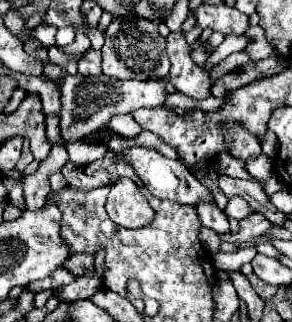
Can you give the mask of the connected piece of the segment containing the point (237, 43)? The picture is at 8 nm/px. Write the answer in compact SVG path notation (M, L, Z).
M226 36L224 41L217 47L213 54L205 62L205 66L210 69L220 63L233 52L242 51L248 46L250 38L248 36Z

